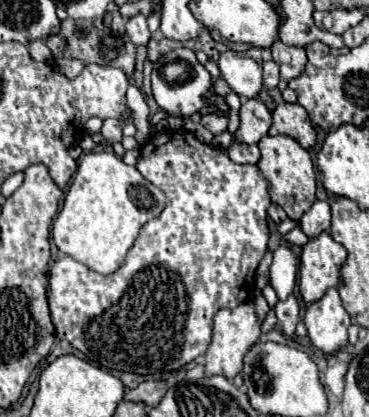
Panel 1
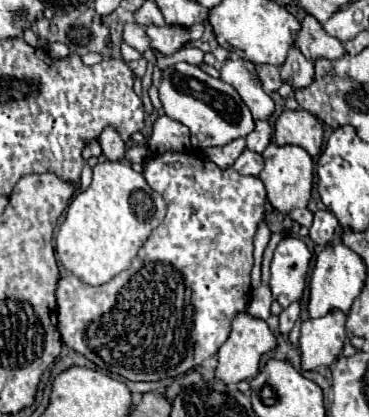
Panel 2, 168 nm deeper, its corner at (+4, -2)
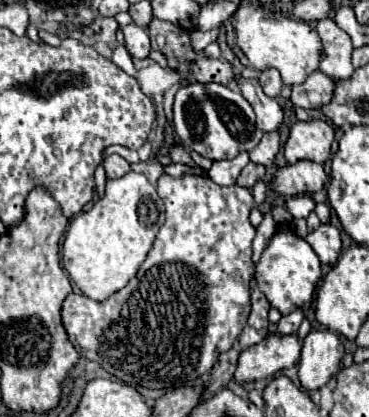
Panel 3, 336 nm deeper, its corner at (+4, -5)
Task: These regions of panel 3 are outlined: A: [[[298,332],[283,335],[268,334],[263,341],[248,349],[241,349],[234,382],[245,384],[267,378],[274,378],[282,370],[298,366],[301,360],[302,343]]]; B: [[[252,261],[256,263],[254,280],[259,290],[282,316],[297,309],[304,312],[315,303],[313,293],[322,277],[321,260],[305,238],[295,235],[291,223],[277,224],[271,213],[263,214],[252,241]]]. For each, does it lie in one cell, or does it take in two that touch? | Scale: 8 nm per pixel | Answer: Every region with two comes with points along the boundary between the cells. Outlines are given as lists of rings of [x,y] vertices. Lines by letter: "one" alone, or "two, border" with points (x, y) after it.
A: one
B: two, border (278, 224), (267, 244), (256, 264)

